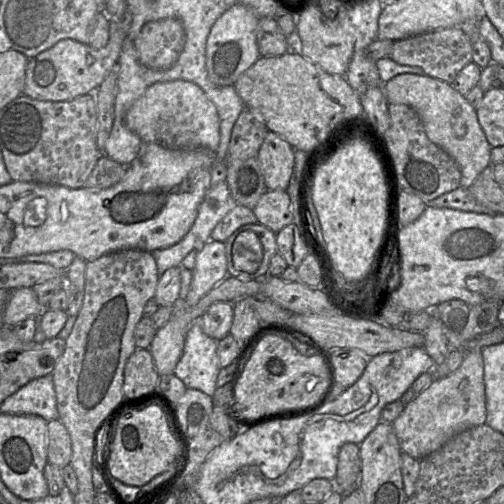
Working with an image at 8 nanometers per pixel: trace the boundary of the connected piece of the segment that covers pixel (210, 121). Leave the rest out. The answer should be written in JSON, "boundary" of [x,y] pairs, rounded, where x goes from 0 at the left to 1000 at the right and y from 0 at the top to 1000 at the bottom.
{"boundary":[[[367,159],[312,163],[296,171],[254,214],[248,246],[282,282],[310,284],[333,296],[403,288],[429,300],[437,280],[429,212],[391,167]]]}

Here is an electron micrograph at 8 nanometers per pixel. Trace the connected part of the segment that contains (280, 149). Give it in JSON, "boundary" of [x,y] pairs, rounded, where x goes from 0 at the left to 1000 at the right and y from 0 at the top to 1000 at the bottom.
{"boundary":[[[532,262],[512,298],[510,317],[534,377],[567,377],[581,341],[585,296],[558,270]]]}

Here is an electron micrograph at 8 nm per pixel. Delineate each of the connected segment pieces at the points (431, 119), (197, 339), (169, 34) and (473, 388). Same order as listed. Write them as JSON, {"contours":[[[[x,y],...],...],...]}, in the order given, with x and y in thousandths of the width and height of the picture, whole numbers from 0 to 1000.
{"contours":[[[[794,147],[762,165],[758,173],[770,208],[802,206],[817,214],[829,226],[851,278],[903,317],[915,341],[913,371],[931,373],[950,345],[974,327],[976,292],[948,242],[944,218],[895,167],[847,149]]],[[[383,641],[369,661],[363,700],[345,744],[371,770],[397,774],[421,788],[438,732],[431,690],[433,677],[411,667],[393,641]]],[[[351,36],[290,46],[270,77],[278,123],[290,133],[327,139],[343,131],[367,87],[367,62]]],[[[931,692],[913,728],[895,744],[861,752],[851,768],[804,804],[778,845],[798,899],[837,913],[903,863],[962,841],[966,827],[960,720],[950,692]]]]}

